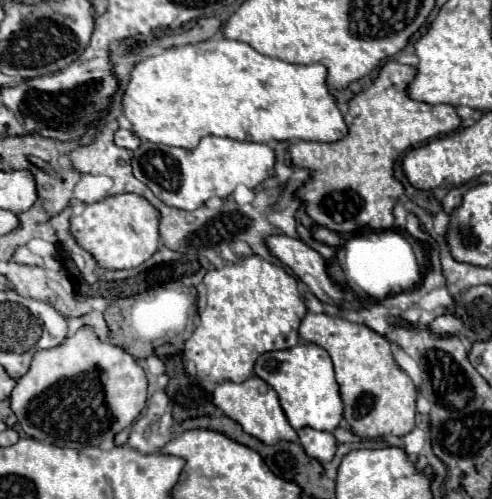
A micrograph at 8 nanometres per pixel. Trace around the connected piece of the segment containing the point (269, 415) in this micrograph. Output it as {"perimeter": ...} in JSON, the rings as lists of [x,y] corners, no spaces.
{"perimeter":[[[252,376],[240,384],[236,382],[222,382],[214,390],[212,402],[232,420],[236,420],[248,434],[256,436],[264,444],[276,444],[280,440],[296,442],[296,430],[288,424],[288,418],[284,416],[284,410],[280,408],[280,400],[276,396],[276,390],[260,380],[258,376]]]}

